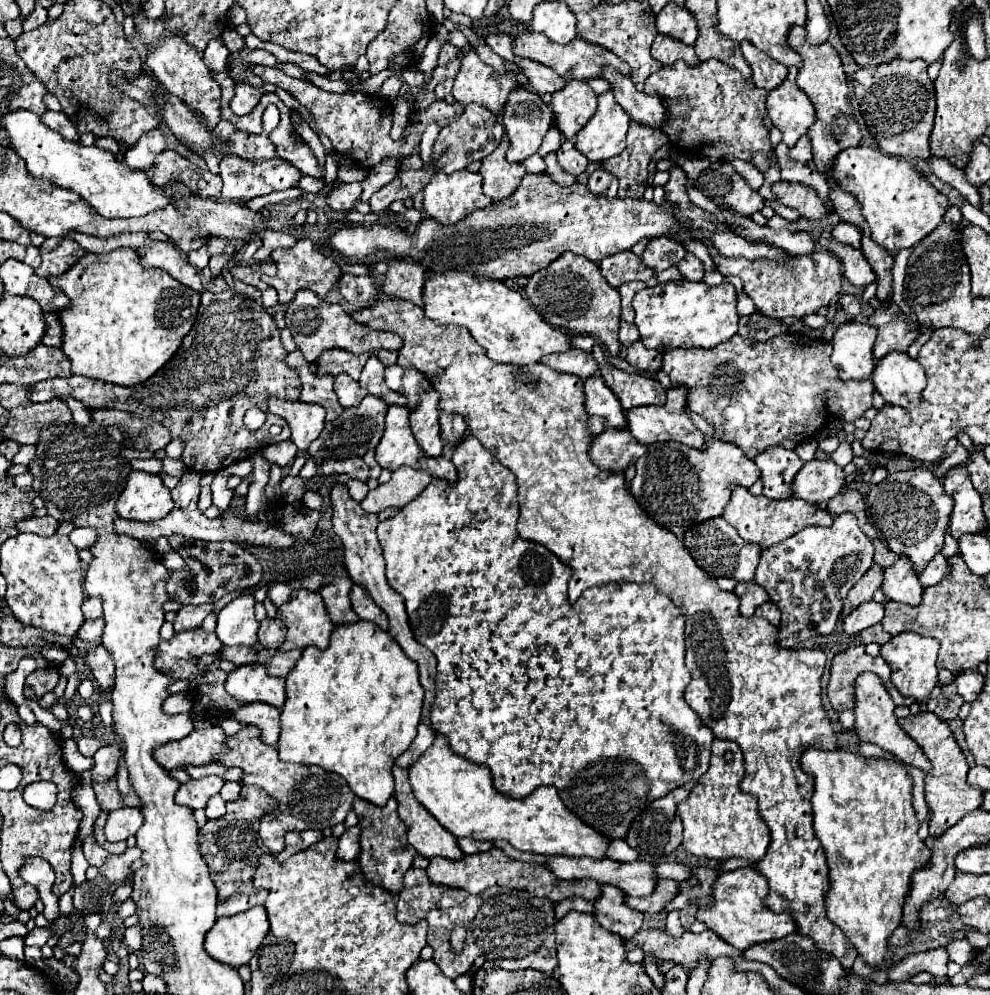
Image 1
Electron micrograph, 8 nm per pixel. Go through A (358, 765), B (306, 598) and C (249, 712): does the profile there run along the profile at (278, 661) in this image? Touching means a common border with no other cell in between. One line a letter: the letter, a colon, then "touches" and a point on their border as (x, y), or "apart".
A: touches (294, 664)
B: touches (290, 649)
C: apart

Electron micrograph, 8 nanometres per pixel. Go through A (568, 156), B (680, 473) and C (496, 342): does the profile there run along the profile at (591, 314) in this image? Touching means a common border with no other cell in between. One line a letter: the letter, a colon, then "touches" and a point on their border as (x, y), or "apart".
A: apart
B: apart
C: touches (543, 317)

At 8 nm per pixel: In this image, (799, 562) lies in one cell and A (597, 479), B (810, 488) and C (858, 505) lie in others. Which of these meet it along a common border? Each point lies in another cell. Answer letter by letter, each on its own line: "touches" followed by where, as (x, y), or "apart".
A: touches (779, 643)
B: apart
C: touches (857, 522)

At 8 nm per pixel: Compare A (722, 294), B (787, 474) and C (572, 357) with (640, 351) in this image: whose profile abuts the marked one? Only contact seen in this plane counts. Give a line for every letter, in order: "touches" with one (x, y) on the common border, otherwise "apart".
A: touches (649, 347)
B: apart
C: apart

